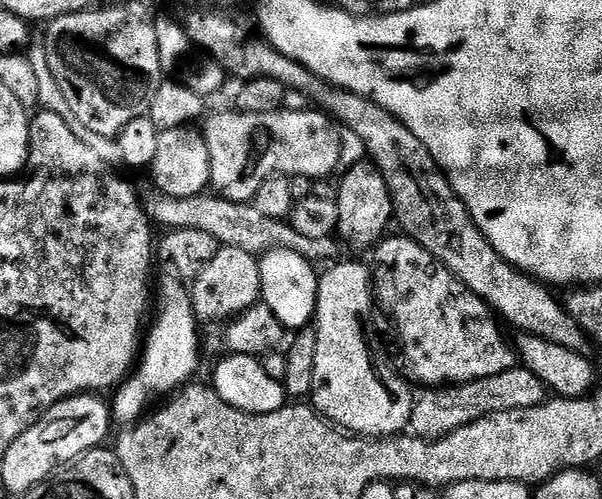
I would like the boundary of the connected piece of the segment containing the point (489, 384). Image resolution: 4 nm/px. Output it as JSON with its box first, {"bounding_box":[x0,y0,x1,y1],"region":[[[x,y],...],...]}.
{"bounding_box":[410,366,549,440],"region":[[[522,366],[509,369],[493,378],[477,380],[473,384],[464,384],[454,390],[427,390],[424,396],[414,401],[411,409],[410,431],[423,440],[439,440],[455,428],[479,420],[494,412],[532,408],[544,403],[549,393],[537,377]]]}

